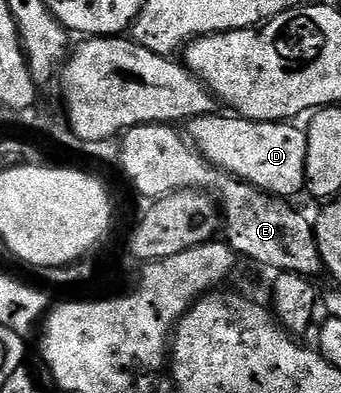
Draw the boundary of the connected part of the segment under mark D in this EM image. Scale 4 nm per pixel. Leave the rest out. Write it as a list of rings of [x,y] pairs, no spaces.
[[[221,114],[204,115],[189,120],[187,124],[192,146],[210,167],[278,197],[290,197],[305,191],[307,137],[302,128],[296,127],[296,122],[260,123]]]

